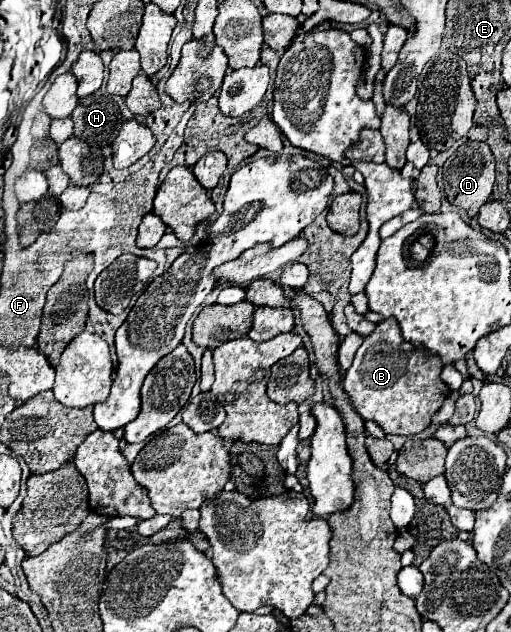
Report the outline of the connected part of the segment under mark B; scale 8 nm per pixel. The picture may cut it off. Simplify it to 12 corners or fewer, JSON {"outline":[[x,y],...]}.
{"outline":[[385,318],[343,388],[385,434],[431,424],[441,358]]}

